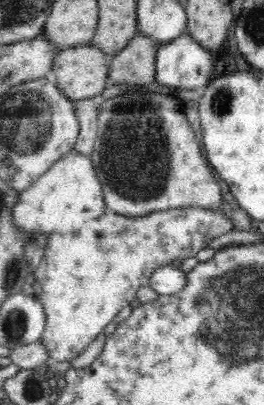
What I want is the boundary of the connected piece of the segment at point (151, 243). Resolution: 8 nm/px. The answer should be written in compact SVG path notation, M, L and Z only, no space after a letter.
M185 207L185 208L172 208L162 211L153 211L151 214L132 217L132 216L124 216L122 214L118 215L118 213L104 212L104 215L100 215L98 219L94 219L94 221L90 221L88 223L88 231L86 231L86 235L78 235L72 234L70 237L58 237L58 235L52 235L52 241L46 245L46 249L44 249L44 259L42 259L40 266L36 269L34 273L35 281L40 283L40 289L42 289L42 294L40 296L41 303L43 304L45 314L46 314L46 327L44 333L42 334L41 341L47 351L47 354L50 357L54 357L56 361L68 361L70 362L72 359L76 359L80 353L82 353L112 321L120 311L122 311L123 307L130 306L130 303L137 298L138 290L140 287L144 285L149 285L150 279L152 275L162 267L170 266L175 259L179 259L181 261L191 258L197 257L197 253L202 251L202 249L206 249L208 243L210 243L213 239L224 235L224 233L230 233L234 230L234 223L232 219L224 213L224 211L220 209L212 210L210 208L200 208L200 207Z

